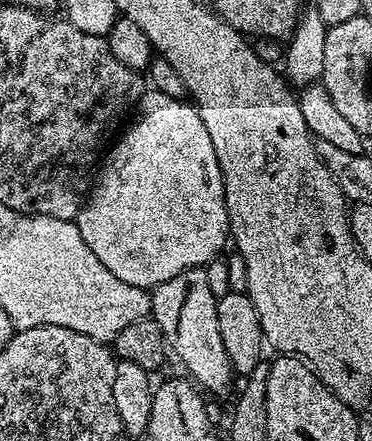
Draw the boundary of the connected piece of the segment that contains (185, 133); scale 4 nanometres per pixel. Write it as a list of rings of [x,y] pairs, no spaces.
[[[148,90],[141,96],[135,116],[136,121],[129,126],[128,133],[107,149],[74,222],[86,246],[94,250],[98,262],[102,262],[110,274],[122,278],[122,282],[130,282],[130,286],[151,290],[186,270],[204,268],[217,259],[223,253],[220,251],[224,243],[229,243],[230,229],[222,170],[206,131],[206,122],[202,122],[195,103]]]

